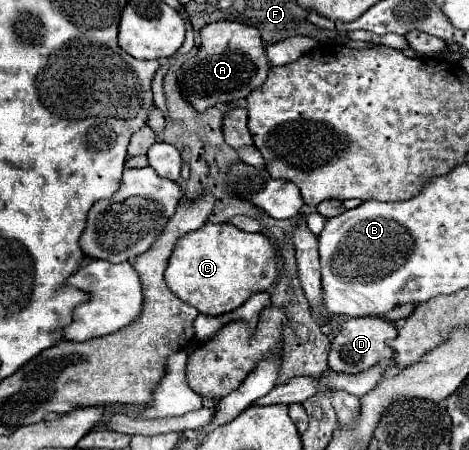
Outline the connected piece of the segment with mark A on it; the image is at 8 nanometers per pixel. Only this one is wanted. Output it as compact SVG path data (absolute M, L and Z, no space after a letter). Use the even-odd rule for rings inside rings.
M218 21L202 27L200 37L202 45L198 55L188 59L178 71L178 85L196 111L202 113L216 103L240 103L248 95L250 79L256 73L260 77L260 85L264 83L270 71L270 63L256 27L236 21Z

